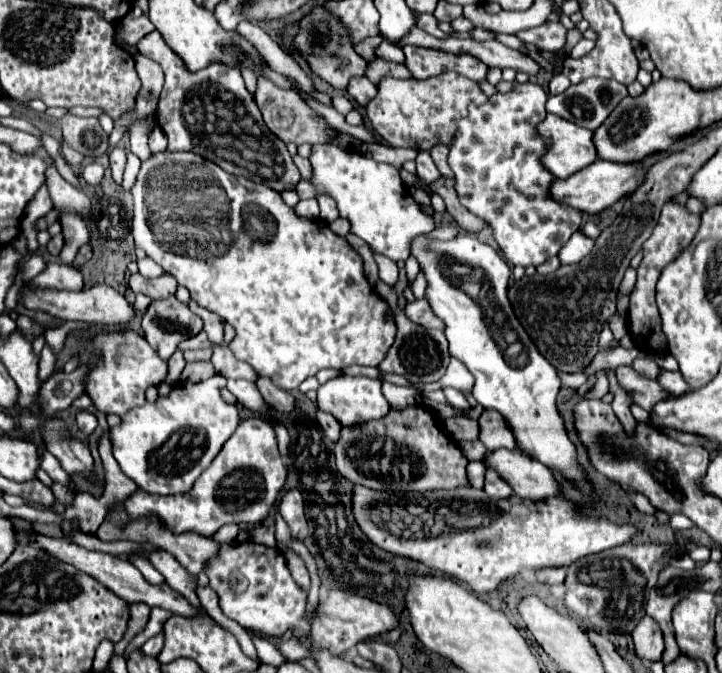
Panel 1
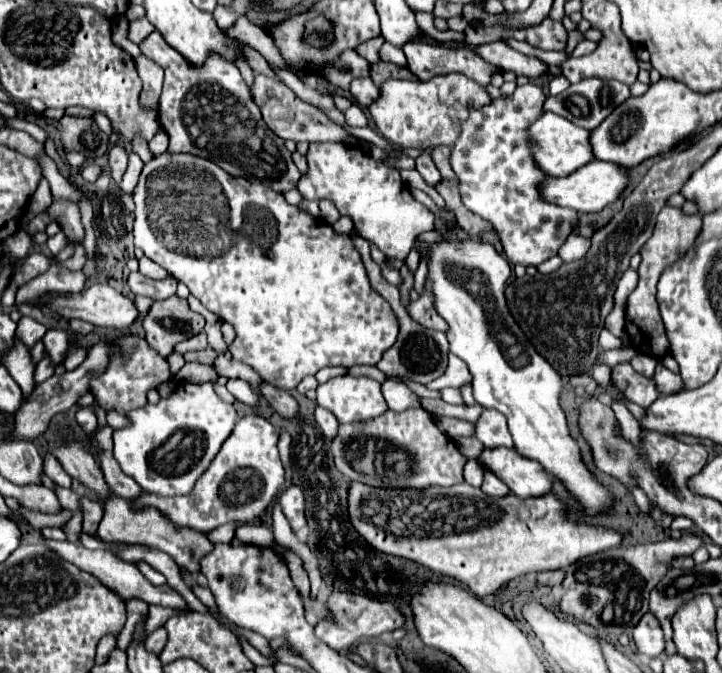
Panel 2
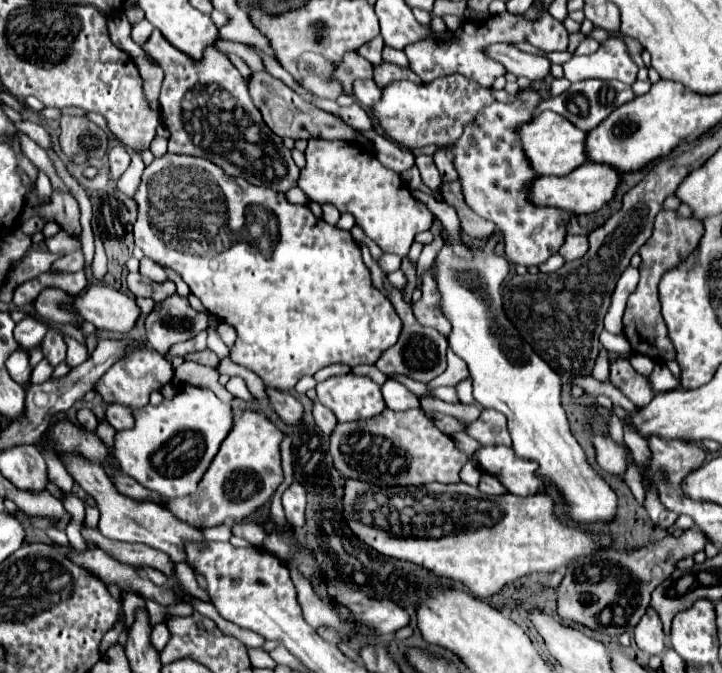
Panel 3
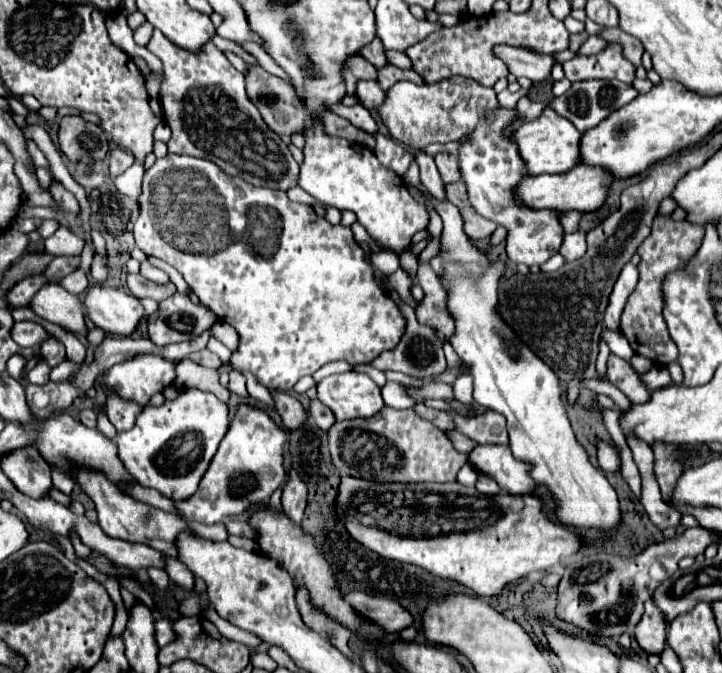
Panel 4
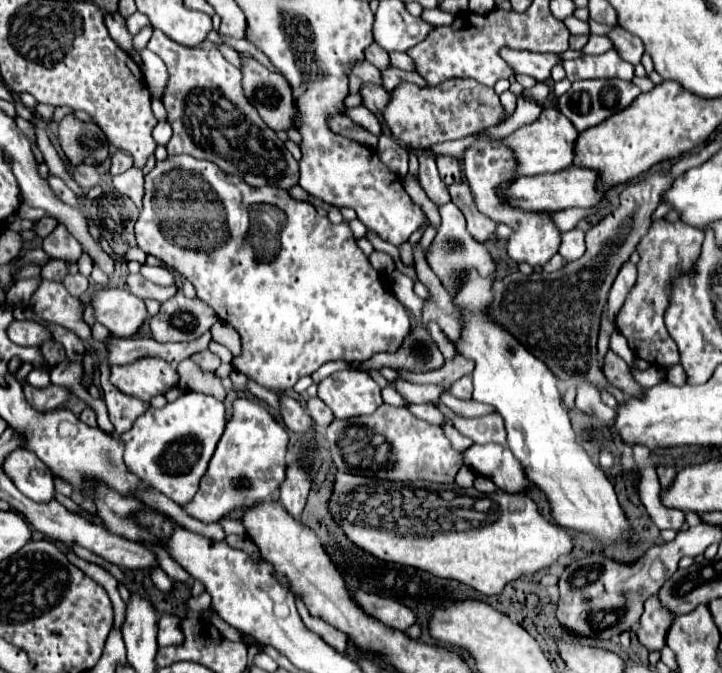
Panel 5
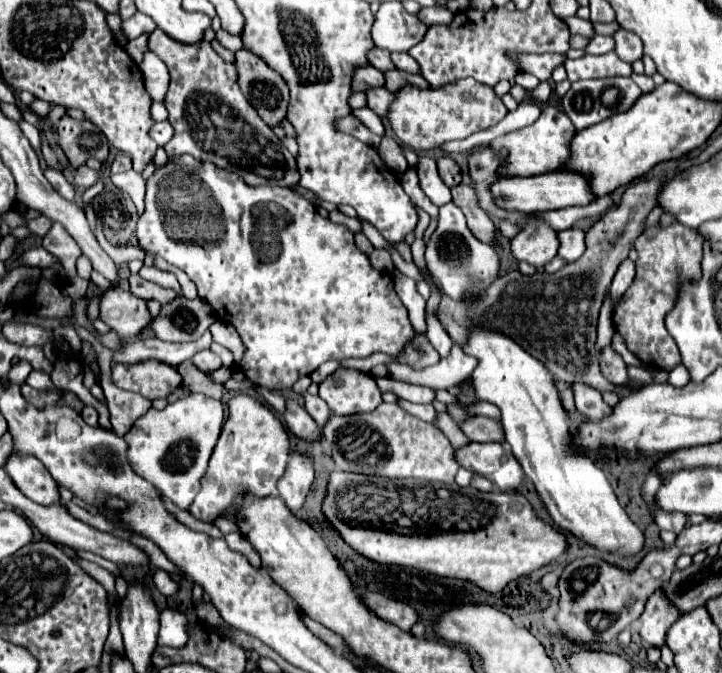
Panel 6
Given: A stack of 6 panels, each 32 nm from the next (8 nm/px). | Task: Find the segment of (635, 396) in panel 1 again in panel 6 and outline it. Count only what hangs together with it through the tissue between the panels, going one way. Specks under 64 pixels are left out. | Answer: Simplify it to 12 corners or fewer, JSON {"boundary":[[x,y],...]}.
{"boundary":[[606,346],[598,352],[600,372],[612,384],[628,384],[622,356]]}

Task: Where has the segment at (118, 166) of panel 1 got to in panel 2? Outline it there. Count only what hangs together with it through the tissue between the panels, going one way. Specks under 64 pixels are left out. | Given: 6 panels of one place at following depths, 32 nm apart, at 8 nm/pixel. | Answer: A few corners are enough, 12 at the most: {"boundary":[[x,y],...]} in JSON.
{"boundary":[[122,144],[110,148],[110,172],[116,182],[128,166],[128,152]]}

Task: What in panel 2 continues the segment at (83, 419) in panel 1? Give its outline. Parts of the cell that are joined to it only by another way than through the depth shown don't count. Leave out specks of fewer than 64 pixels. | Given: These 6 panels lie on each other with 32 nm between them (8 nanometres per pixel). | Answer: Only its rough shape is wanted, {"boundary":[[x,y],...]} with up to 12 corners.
{"boundary":[[80,408],[76,420],[86,434],[98,426],[90,408]]}

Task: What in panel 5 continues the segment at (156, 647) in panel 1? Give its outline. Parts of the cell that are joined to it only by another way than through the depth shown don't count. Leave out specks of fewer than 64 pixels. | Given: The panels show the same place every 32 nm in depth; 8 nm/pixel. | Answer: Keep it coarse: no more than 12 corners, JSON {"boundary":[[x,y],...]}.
{"boundary":[[162,614],[158,646],[182,644],[182,618]]}

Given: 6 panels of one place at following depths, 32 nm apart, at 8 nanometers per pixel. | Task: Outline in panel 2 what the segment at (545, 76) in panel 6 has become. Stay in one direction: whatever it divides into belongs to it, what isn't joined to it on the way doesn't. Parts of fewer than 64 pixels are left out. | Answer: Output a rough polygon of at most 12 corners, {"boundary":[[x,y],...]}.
{"boundary":[[492,42],[478,52],[516,76],[540,78],[548,64],[526,56],[506,42]]}

